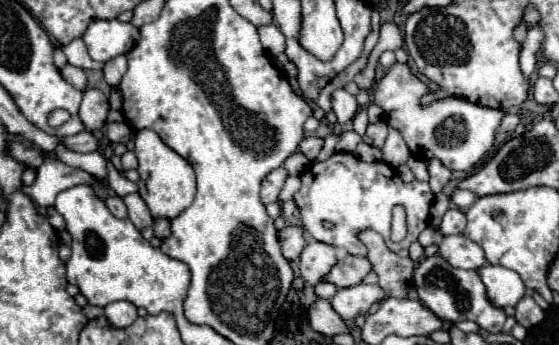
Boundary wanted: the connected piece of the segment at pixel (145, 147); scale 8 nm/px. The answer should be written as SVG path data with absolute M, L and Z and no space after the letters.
M137 130L135 134L135 154L139 158L139 194L149 206L153 218L177 218L195 196L195 172L191 164L173 152L165 142L157 136L155 130Z

